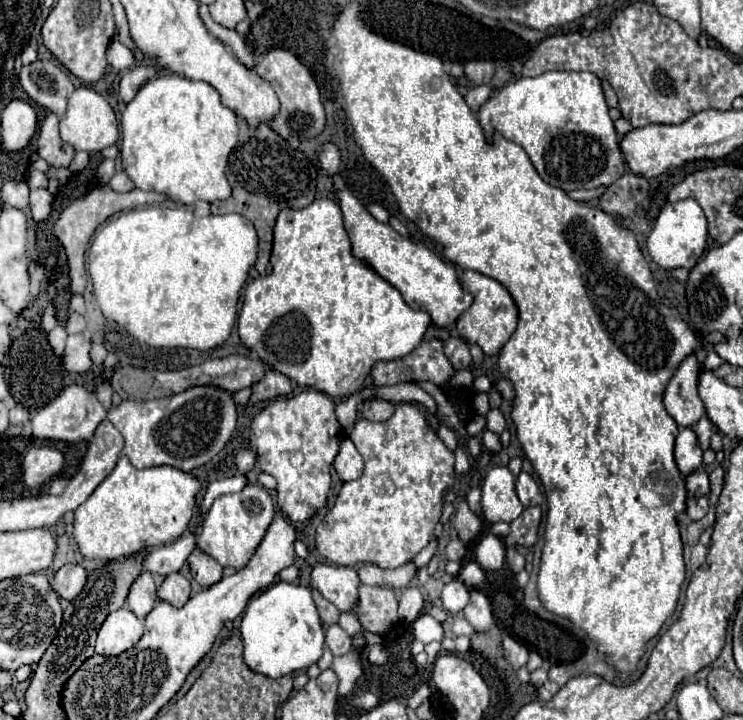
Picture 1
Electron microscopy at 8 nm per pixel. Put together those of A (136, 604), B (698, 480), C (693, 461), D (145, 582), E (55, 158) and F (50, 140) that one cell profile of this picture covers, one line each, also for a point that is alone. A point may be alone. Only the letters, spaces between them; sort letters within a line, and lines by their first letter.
A D
B
C
E F

